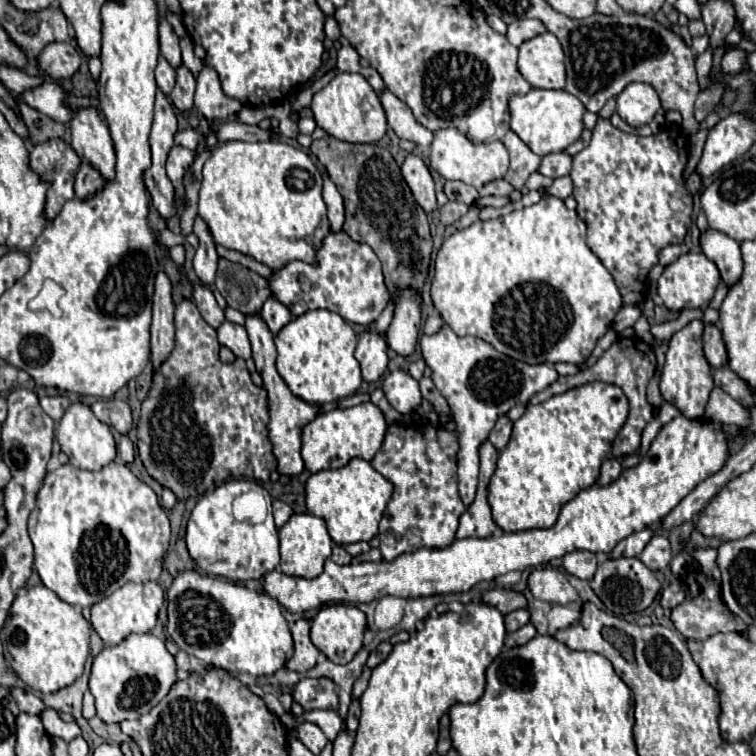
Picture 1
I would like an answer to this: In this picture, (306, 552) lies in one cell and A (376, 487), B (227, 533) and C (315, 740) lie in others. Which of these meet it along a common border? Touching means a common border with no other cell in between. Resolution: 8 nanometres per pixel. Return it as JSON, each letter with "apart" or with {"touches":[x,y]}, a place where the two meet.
{"A":{"touches":[325,524]},"B":{"touches":[278,549]},"C":"apart"}

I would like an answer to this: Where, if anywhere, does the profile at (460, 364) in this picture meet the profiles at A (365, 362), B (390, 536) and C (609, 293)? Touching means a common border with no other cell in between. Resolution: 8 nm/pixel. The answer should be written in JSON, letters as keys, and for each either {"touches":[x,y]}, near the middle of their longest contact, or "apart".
{"A":"apart","B":{"touches":[456,471]},"C":{"touches":[495,348]}}

